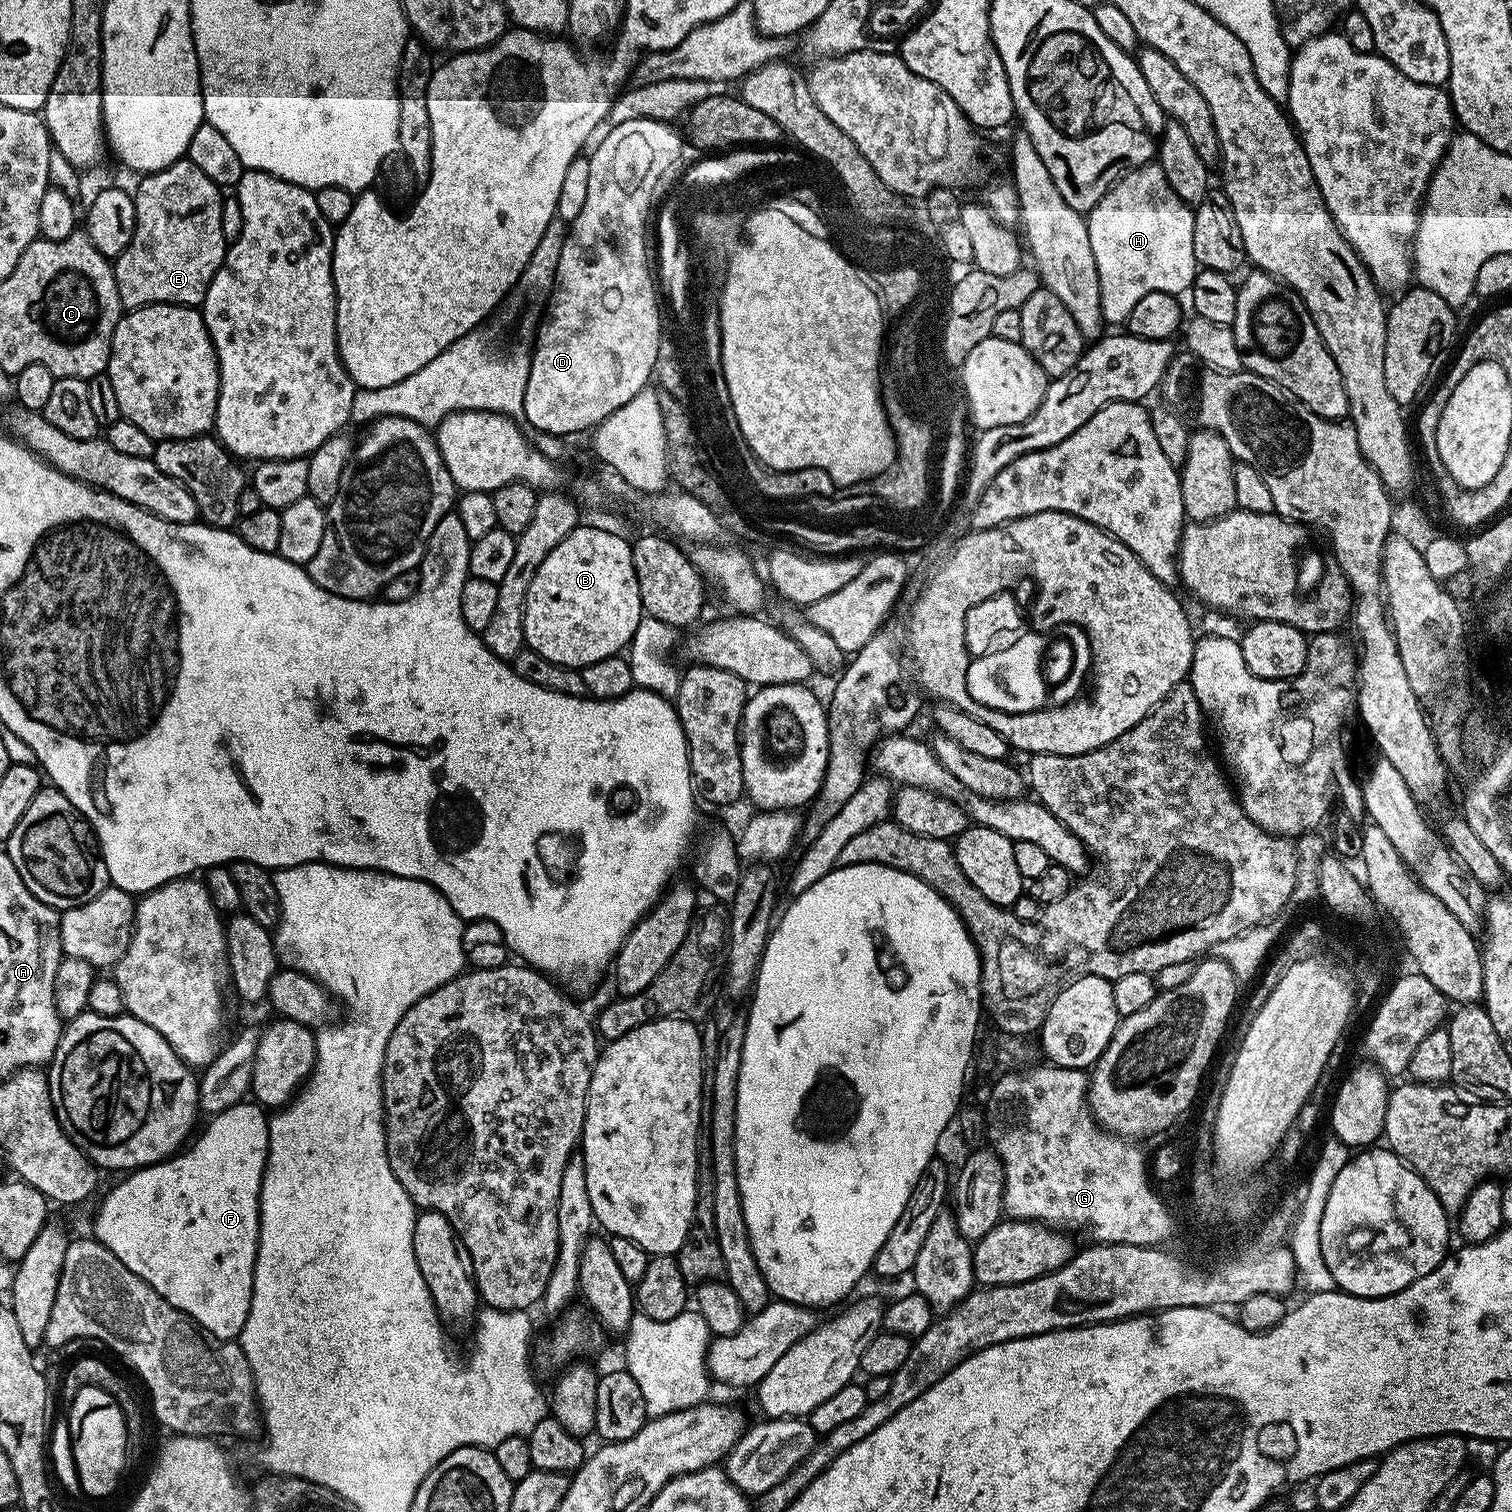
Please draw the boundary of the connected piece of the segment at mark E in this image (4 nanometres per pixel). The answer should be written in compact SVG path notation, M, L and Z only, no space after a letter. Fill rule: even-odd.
M187 158L174 162L161 172L149 172L137 188L134 188L136 202L136 225L134 238L121 256L115 257L114 271L120 295L121 309L145 308L147 304L203 305L206 290L214 274L222 266L229 241L222 234L222 206L226 199L219 184L215 184L194 162Z

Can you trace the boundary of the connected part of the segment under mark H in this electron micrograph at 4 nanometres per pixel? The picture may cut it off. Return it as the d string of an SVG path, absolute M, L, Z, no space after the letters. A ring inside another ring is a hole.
M1149 162L1143 164L1141 168L1133 168L1125 172L1113 184L1112 189L1092 207L1091 212L1087 213L1086 219L1088 221L1088 233L1090 234L1090 250L1094 250L1094 266L1098 268L1098 278L1100 279L1100 305L1102 306L1105 325L1123 325L1128 319L1130 310L1134 310L1136 303L1140 299L1146 298L1146 294L1154 294L1155 292L1181 294L1180 292L1187 293L1191 289L1192 279L1196 277L1198 271L1198 265L1194 258L1194 211L1178 198L1178 194L1174 194L1174 190L1170 190L1170 182L1166 182L1166 174L1162 174L1159 163Z

